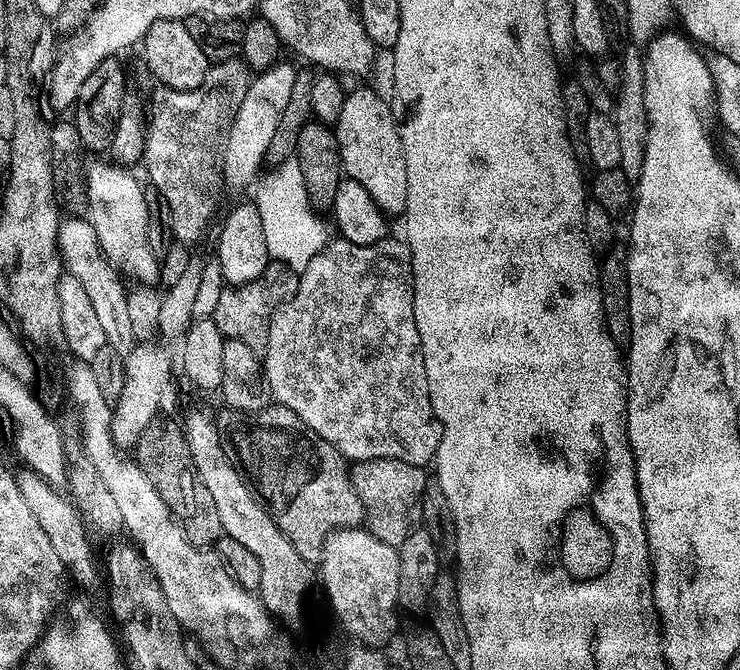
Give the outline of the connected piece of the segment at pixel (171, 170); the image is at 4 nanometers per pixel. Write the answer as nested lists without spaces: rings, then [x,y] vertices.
[[[243,59],[221,60],[209,67],[202,86],[194,90],[156,86],[153,87],[152,100],[150,96],[147,101],[148,133],[144,139],[142,168],[148,171],[147,183],[162,194],[171,235],[181,244],[194,246],[198,243],[207,234],[208,227],[220,208],[220,199],[224,196],[224,188],[226,189],[224,143],[238,114],[238,106],[242,106],[242,98],[246,98],[249,79],[250,69]]]

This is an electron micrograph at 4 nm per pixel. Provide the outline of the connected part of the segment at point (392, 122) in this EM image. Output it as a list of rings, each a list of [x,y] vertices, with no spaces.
[[[356,88],[353,92],[351,89],[342,102],[342,114],[338,114],[334,131],[340,151],[340,166],[343,175],[347,179],[362,182],[362,186],[366,186],[370,196],[378,202],[380,208],[389,217],[399,217],[406,206],[406,162],[402,154],[402,142],[391,103],[385,97],[383,100],[372,88]]]

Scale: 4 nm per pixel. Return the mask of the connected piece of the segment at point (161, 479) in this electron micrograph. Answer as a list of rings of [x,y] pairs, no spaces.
[[[153,422],[139,440],[135,441],[134,458],[138,466],[154,482],[154,490],[162,494],[162,502],[172,515],[180,522],[180,528],[186,534],[186,538],[195,548],[205,550],[219,545],[224,531],[222,522],[218,518],[218,510],[214,510],[214,498],[210,498],[210,490],[200,484],[200,479],[194,466],[194,458],[190,458],[190,446],[184,437],[184,429],[179,423],[160,424]]]

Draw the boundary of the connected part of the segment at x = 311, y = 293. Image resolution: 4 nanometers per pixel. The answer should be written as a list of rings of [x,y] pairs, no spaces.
[[[336,238],[329,242],[300,273],[298,294],[294,294],[294,298],[274,314],[274,318],[270,322],[266,355],[263,357],[262,363],[271,399],[275,403],[294,410],[294,414],[298,414],[298,418],[302,418],[302,422],[306,422],[306,426],[310,426],[310,430],[314,430],[314,434],[326,438],[326,442],[330,442],[330,446],[337,448],[344,455],[345,460],[349,462],[397,460],[421,466],[431,465],[435,461],[441,426],[436,415],[432,413],[424,355],[418,338],[418,326],[414,322],[412,255],[403,239],[389,238],[370,246],[358,246],[343,238]]]

